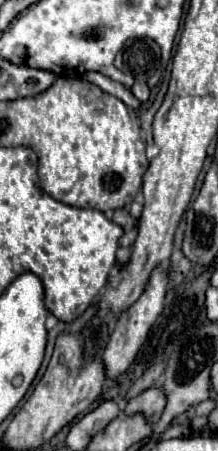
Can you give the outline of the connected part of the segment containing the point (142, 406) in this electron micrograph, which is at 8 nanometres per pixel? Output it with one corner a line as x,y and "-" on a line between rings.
149,388
143,394
139,394
137,398
133,398
127,404
125,412
127,414
137,414
137,412
139,414
145,414
147,420
151,424
155,424
155,422
159,422
161,414
163,414
163,408
165,408
165,394
163,394
163,390

